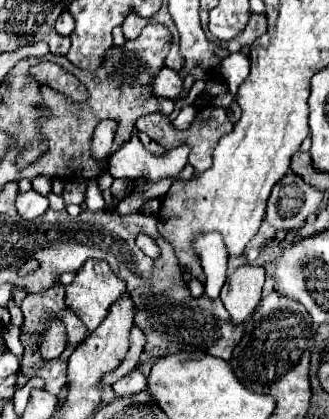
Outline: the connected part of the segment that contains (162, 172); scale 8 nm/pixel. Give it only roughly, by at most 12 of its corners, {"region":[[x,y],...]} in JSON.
{"region":[[133,132],[111,156],[113,178],[157,182],[181,172],[189,146],[153,156]]}

